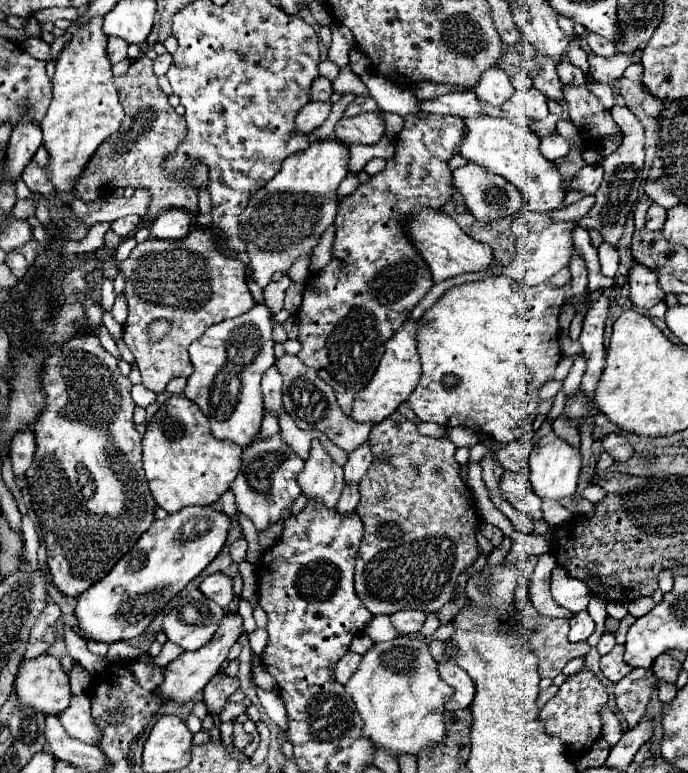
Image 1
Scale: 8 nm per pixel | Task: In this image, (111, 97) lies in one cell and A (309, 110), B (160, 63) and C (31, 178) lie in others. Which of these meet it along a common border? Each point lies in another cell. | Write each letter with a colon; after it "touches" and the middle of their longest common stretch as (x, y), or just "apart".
A: apart
B: apart
C: touches (48, 169)

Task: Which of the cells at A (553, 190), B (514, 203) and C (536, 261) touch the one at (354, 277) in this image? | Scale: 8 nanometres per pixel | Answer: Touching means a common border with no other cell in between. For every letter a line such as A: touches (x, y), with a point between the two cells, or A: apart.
A: touches (463, 136)
B: touches (452, 180)
C: touches (419, 301)

